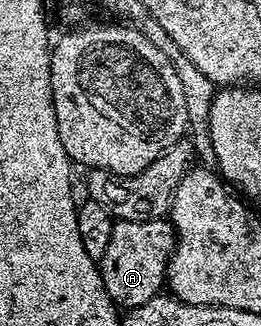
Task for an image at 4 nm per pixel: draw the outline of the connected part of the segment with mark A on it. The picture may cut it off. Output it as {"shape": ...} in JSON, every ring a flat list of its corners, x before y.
{"shape":[[168,219,117,220,108,239,99,267,103,286,118,309,128,310,151,302,166,287,165,271,177,245,177,233]]}

